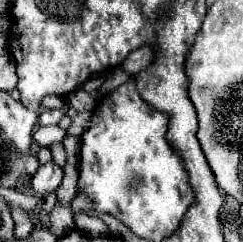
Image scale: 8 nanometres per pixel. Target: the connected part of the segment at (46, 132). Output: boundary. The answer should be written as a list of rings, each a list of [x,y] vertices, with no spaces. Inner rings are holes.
[[[39,126],[33,134],[33,138],[41,144],[41,146],[49,146],[53,142],[63,142],[65,140],[65,130],[61,130],[59,126]]]

